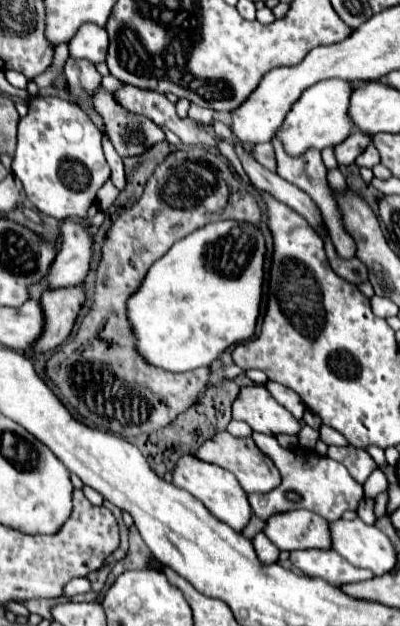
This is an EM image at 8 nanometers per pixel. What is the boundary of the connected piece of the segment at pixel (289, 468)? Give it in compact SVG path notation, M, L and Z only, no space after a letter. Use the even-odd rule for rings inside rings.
M252 434L252 438L254 438L256 446L266 456L270 456L282 477L282 482L278 488L274 488L266 494L248 494L248 502L252 506L252 512L260 520L268 520L274 514L306 508L306 510L312 510L312 512L320 514L328 522L334 522L346 510L356 510L358 502L364 498L362 486L358 482L354 482L354 478L348 474L348 470L340 462L336 462L328 456L318 456L316 452L300 450L300 448L296 448L294 452L284 450L284 448L278 446L274 436Z

